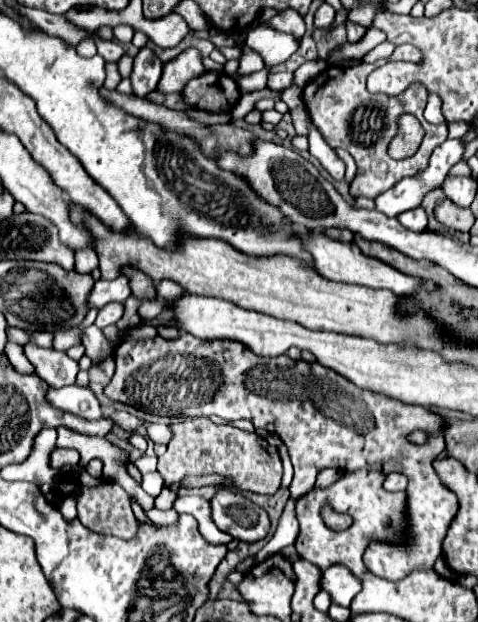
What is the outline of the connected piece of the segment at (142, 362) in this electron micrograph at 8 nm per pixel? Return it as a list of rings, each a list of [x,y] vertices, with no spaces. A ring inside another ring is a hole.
[[[182,335],[180,339],[174,339],[174,341],[168,341],[168,339],[162,339],[162,337],[152,337],[152,339],[144,339],[144,341],[124,341],[120,343],[116,349],[114,349],[114,361],[116,361],[116,371],[112,375],[112,381],[104,387],[104,395],[112,401],[120,401],[120,403],[126,403],[130,407],[136,407],[136,409],[142,409],[146,413],[152,413],[152,415],[166,415],[166,417],[212,417],[212,415],[218,415],[222,417],[224,421],[236,421],[236,419],[248,419],[254,423],[254,427],[262,427],[266,429],[268,433],[274,433],[286,443],[288,451],[290,451],[290,457],[292,457],[292,465],[294,465],[294,477],[292,477],[292,483],[288,487],[290,491],[290,497],[292,499],[298,499],[302,497],[306,491],[310,491],[314,487],[314,481],[316,481],[316,475],[322,467],[332,467],[332,469],[338,469],[342,473],[352,473],[352,471],[358,471],[358,469],[374,469],[374,465],[380,467],[382,473],[390,473],[390,471],[398,471],[398,473],[404,473],[408,477],[408,487],[406,487],[406,533],[404,533],[404,541],[402,543],[388,543],[388,541],[372,541],[366,551],[364,551],[364,565],[370,573],[378,575],[378,577],[384,577],[384,579],[390,579],[390,581],[398,581],[398,579],[404,579],[406,575],[410,575],[412,571],[424,571],[424,569],[432,569],[436,559],[440,557],[442,549],[442,539],[446,535],[446,527],[450,525],[450,519],[456,515],[456,497],[452,491],[446,491],[446,487],[442,487],[438,475],[434,473],[432,469],[432,461],[438,453],[444,451],[446,443],[444,443],[444,431],[446,431],[446,421],[442,415],[438,413],[432,413],[428,411],[426,407],[418,407],[418,405],[404,405],[400,401],[394,401],[390,397],[384,397],[384,395],[376,395],[376,393],[370,393],[370,391],[362,391],[358,387],[354,387],[348,379],[342,379],[338,373],[330,371],[330,369],[322,369],[322,365],[314,363],[314,365],[308,365],[304,361],[292,361],[288,355],[282,355],[282,357],[270,357],[270,359],[262,359],[258,355],[252,355],[250,351],[246,351],[246,347],[242,347],[242,343],[222,343],[222,341],[202,341],[202,339],[194,339],[194,335]],[[412,431],[422,431],[426,433],[426,443],[422,445],[414,445],[410,443],[406,437],[412,433]]]

